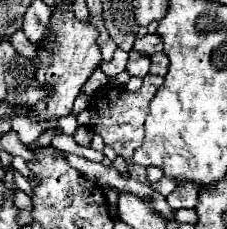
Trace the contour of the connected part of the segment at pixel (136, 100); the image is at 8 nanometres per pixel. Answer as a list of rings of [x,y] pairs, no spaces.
[[[148,73],[144,77],[144,85],[138,91],[126,91],[118,87],[110,87],[104,91],[98,91],[94,99],[88,101],[88,111],[90,111],[90,131],[100,133],[104,139],[104,145],[114,149],[116,155],[130,159],[134,149],[138,149],[144,141],[144,121],[148,115],[148,105],[154,97],[154,93],[164,85],[164,79],[158,75]]]

